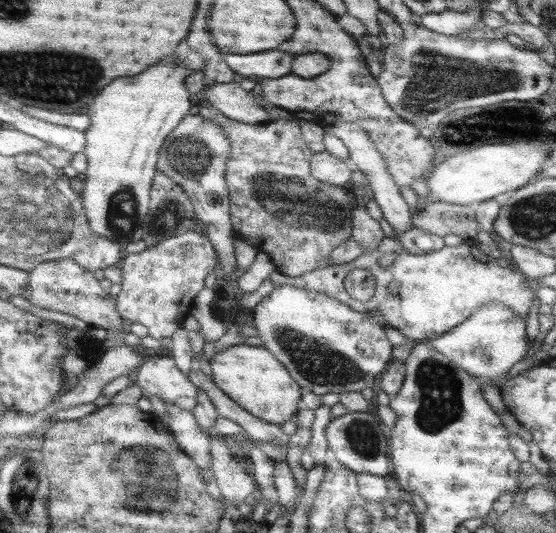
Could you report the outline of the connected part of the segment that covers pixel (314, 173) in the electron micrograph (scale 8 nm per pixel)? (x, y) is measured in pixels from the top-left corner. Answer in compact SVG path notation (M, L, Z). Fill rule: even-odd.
M327 152L313 153L309 160L309 167L310 176L317 182L335 188L347 188L351 182L352 169L349 162L340 161Z

